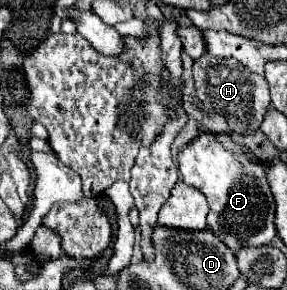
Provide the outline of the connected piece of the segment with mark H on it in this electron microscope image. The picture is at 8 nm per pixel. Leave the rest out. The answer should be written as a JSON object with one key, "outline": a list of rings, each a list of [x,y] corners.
{"outline":[[[202,54],[202,58],[194,60],[194,86],[196,94],[204,108],[216,112],[226,118],[228,126],[236,134],[254,134],[260,130],[260,124],[270,108],[270,92],[268,82],[262,74],[250,72],[234,58],[216,58],[210,54]]]}

